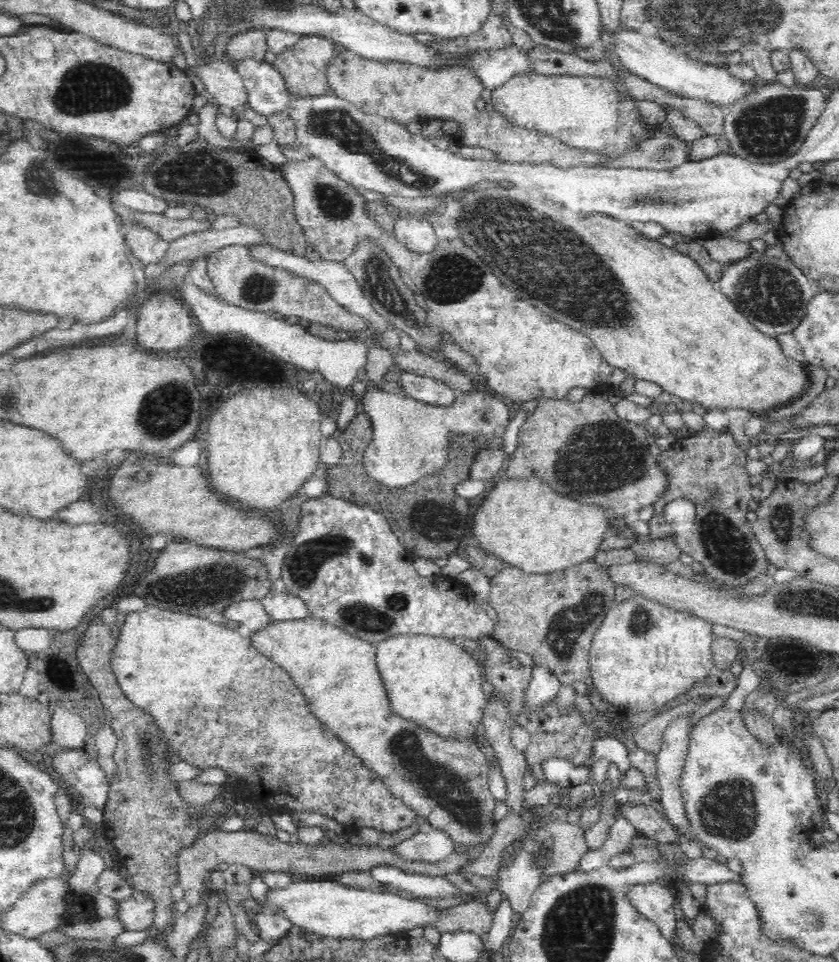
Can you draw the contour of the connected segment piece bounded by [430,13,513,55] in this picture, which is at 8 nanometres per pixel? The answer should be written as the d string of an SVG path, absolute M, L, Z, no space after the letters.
M490 13L488 15L487 21L483 24L480 30L476 34L470 34L467 37L454 38L453 41L449 43L435 44L432 43L434 49L442 51L442 53L456 53L456 55L461 55L464 53L469 53L474 49L487 49L490 47L503 47L508 46L513 43L512 33L504 27L503 19L495 14Z

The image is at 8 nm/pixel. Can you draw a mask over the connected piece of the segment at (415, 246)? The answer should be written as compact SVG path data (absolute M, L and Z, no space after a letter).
M407 215L396 221L394 232L400 243L419 255L431 253L439 243L431 223Z

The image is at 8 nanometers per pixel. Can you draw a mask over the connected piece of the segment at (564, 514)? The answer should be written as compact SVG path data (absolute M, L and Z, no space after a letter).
M498 478L496 487L488 494L474 514L472 522L473 538L486 555L495 556L505 565L519 568L530 574L546 574L557 570L566 570L571 566L586 562L594 556L602 536L612 527L612 520L606 510L596 504L576 502L567 496L556 494L548 484L539 478L518 478L510 481Z

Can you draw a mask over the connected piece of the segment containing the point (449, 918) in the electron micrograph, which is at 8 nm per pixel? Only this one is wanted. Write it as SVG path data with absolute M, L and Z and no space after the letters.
M467 899L457 906L439 910L437 917L429 922L429 926L441 934L468 931L485 937L492 926L492 917L483 899Z

